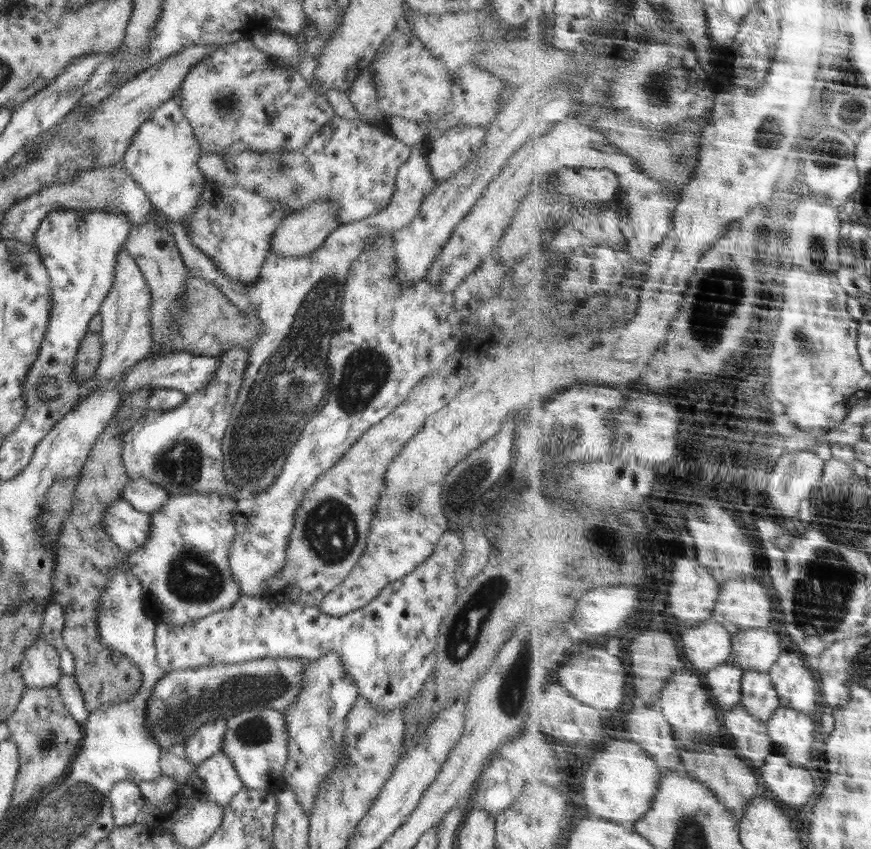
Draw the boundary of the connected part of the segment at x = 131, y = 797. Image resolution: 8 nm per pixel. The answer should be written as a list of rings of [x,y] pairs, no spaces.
[[[115,782],[109,792],[115,826],[137,822],[143,805],[143,796],[136,783]]]

